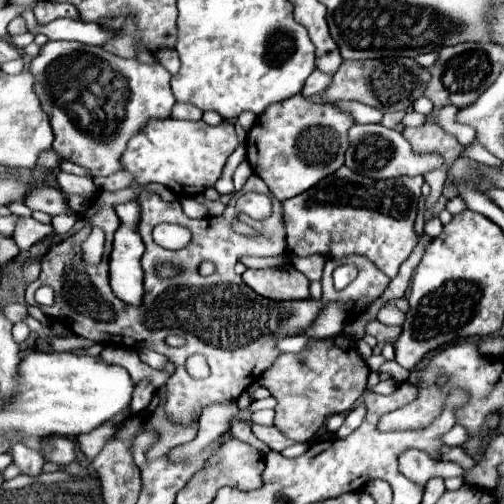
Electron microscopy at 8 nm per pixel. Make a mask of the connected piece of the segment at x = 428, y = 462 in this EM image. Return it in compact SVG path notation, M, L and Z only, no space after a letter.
M406 450L398 459L399 470L408 480L426 486L426 482L434 476L442 478L462 477L464 470L454 462L440 462L432 456L426 456L422 450Z

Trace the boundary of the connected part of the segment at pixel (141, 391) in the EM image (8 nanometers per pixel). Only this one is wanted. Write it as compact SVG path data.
M143 380L138 384L132 394L130 407L135 414L145 410L150 404L156 389L147 381Z

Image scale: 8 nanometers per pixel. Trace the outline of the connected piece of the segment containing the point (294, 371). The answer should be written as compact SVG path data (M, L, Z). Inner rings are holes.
M338 334L332 340L310 340L300 352L300 364L298 354L280 354L258 384L268 388L278 402L274 426L294 442L308 442L328 416L344 414L352 408L364 392L368 374L370 368L356 352L356 342L346 334Z

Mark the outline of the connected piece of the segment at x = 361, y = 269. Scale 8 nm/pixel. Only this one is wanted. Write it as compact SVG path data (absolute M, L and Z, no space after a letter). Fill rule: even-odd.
M352 256L352 262L358 266L356 280L340 292L334 290L332 282L324 280L322 282L322 292L324 292L324 302L338 300L338 302L346 304L350 310L356 308L356 314L358 314L358 312L364 310L364 306L368 302L382 296L382 292L386 290L390 278L382 270L378 270L370 260L366 260L362 256Z

